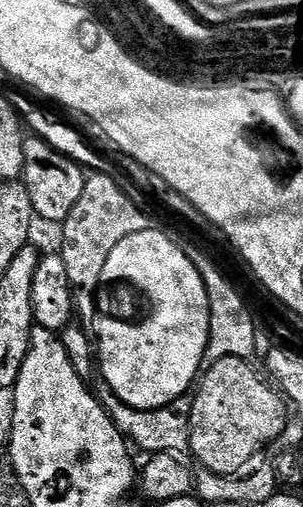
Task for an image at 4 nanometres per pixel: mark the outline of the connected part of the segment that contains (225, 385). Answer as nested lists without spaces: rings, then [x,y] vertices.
[[[226,357],[209,365],[193,397],[188,448],[215,477],[241,475],[266,444],[287,433],[287,401],[264,384],[250,364],[247,359]]]

